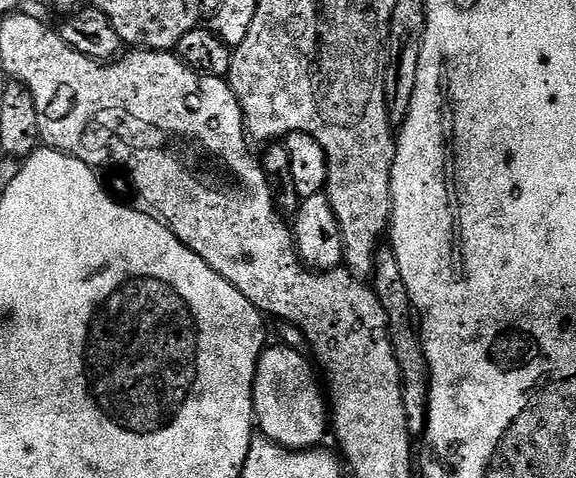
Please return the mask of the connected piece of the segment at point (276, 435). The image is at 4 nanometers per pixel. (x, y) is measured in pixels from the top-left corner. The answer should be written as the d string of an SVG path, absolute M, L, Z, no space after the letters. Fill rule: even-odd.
M279 343L273 345L273 349L272 346L265 348L256 364L256 378L252 384L252 411L255 424L263 436L284 449L315 449L323 442L320 440L323 439L324 432L329 432L330 413L326 408L326 397L322 392L321 382L318 377L316 382L316 377L312 374L313 362L307 356L304 358L305 354L301 350L289 349L287 345Z

